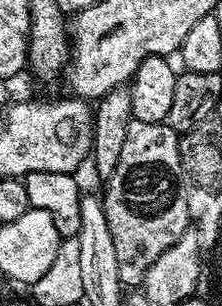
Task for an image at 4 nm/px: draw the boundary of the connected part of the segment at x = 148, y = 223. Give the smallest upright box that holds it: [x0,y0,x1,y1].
[102,119,189,289]

